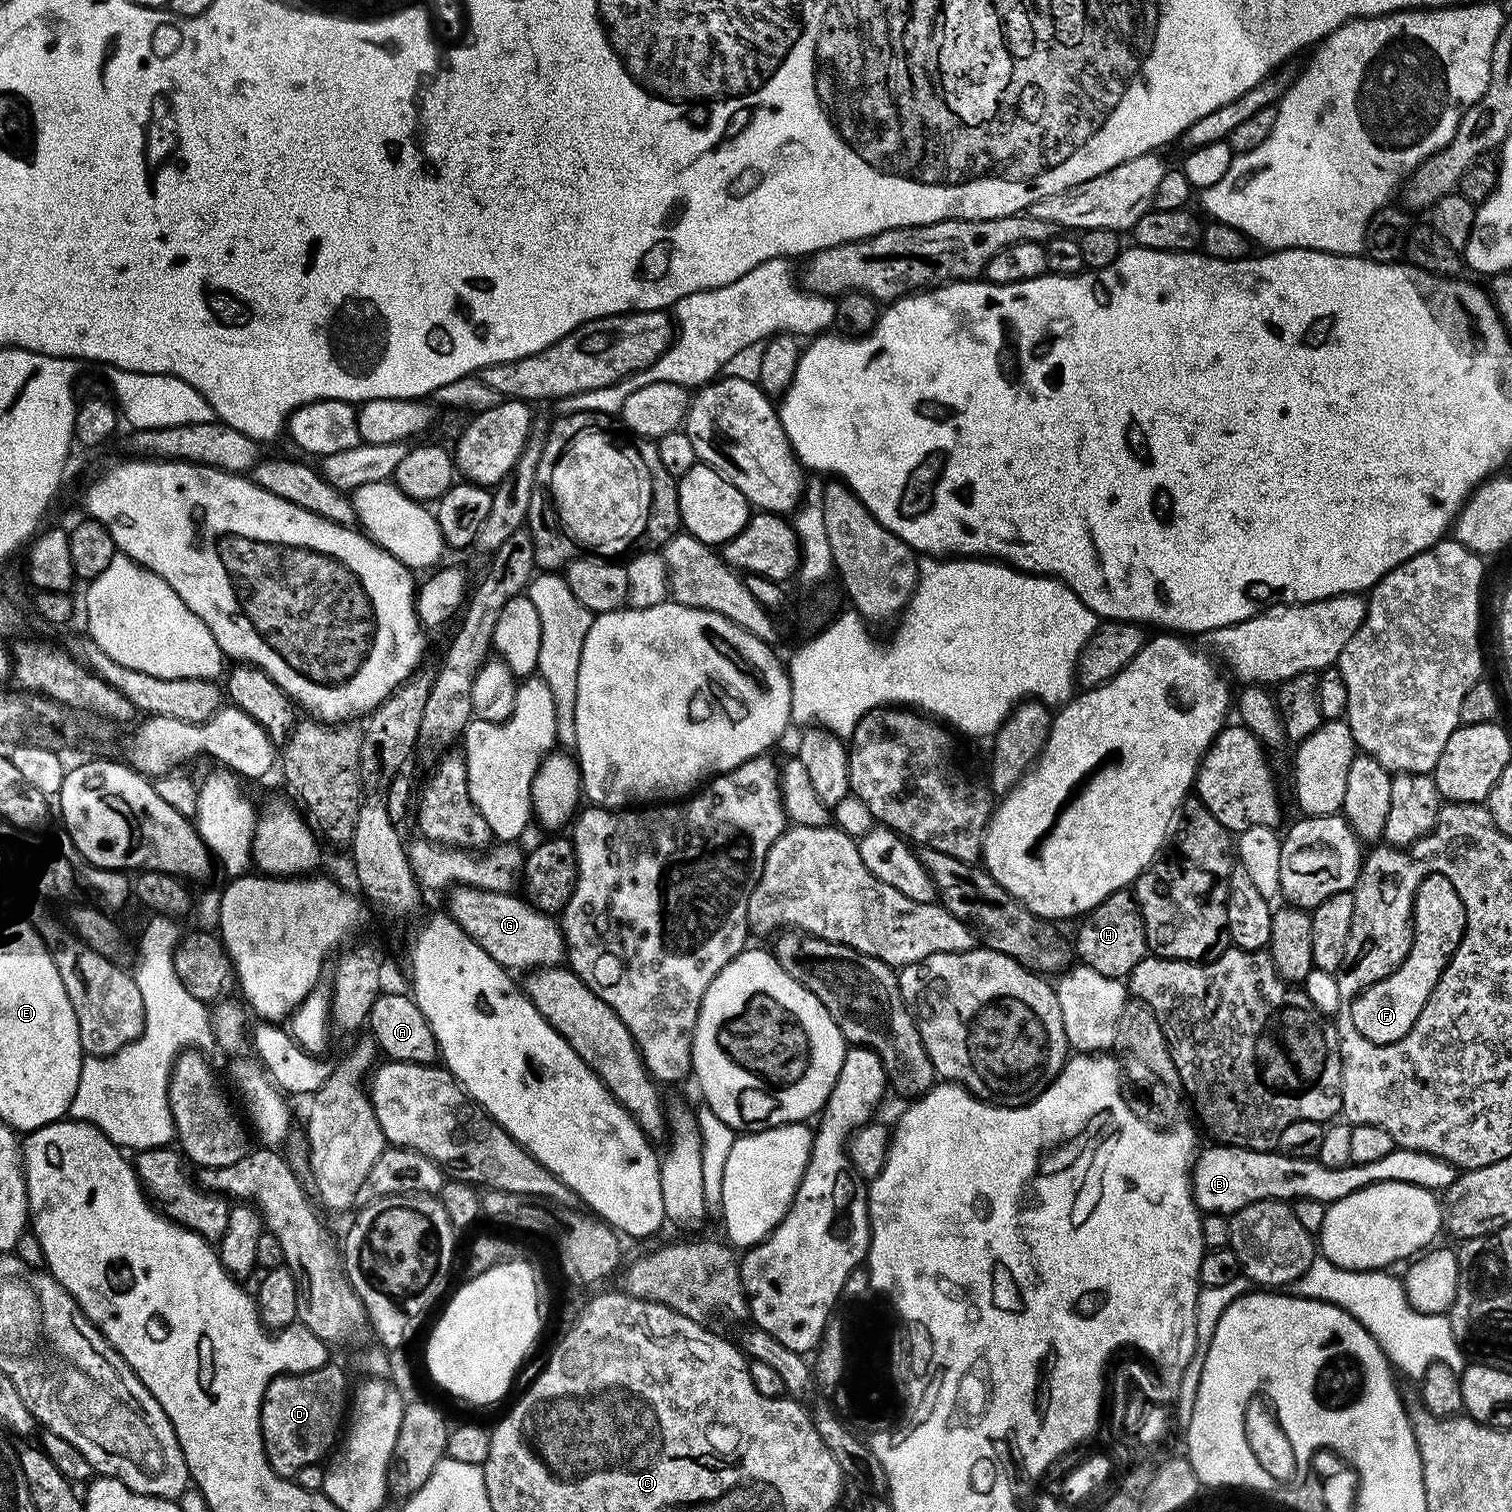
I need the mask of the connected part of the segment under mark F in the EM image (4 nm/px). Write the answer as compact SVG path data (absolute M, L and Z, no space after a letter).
M1442 873L1425 876L1414 896L1409 952L1388 977L1366 987L1352 1001L1351 1021L1367 1041L1374 1045L1392 1045L1413 1028L1449 958L1456 952L1465 924L1466 908L1452 880Z

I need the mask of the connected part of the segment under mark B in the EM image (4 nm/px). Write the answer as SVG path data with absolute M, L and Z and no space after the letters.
M1216 1144L1197 1155L1190 1173L1192 1182L1192 1198L1196 1201L1196 1207L1201 1213L1219 1212L1220 1215L1231 1217L1233 1212L1242 1210L1242 1206L1250 1206L1250 1202L1259 1200L1282 1200L1291 1202L1302 1198L1314 1198L1331 1202L1341 1200L1358 1190L1362 1190L1371 1184L1385 1184L1386 1182L1402 1182L1403 1184L1413 1184L1419 1188L1427 1188L1429 1192L1437 1194L1443 1193L1445 1188L1449 1188L1456 1181L1458 1169L1450 1162L1446 1162L1437 1156L1431 1156L1418 1150L1406 1150L1393 1146L1390 1154L1383 1158L1374 1158L1374 1162L1365 1164L1347 1164L1341 1168L1330 1168L1322 1166L1320 1161L1313 1158L1303 1160L1293 1156L1285 1156L1279 1151L1255 1152L1249 1148L1232 1148L1229 1144Z

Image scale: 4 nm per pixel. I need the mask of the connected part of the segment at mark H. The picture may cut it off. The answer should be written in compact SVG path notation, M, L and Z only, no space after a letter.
M1131 891L1111 892L1099 906L1087 913L1079 924L1076 948L1074 944L1075 959L1106 978L1123 981L1134 970L1134 966L1144 960L1148 952L1140 907L1136 905L1136 897Z

